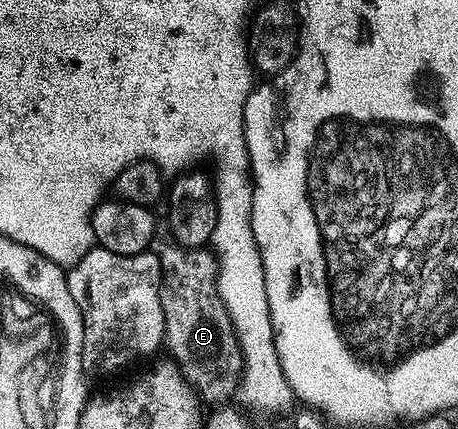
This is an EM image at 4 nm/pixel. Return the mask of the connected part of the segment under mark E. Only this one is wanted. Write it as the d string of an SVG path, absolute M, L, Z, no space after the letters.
M164 219L157 222L151 248L159 255L160 259L160 298L164 304L166 345L172 348L173 355L171 354L171 356L205 402L231 402L228 400L231 397L233 400L233 397L237 394L240 371L243 365L236 332L230 323L230 315L226 315L226 307L216 290L217 267L215 254L205 248L181 248L177 241L173 239L173 235L168 229L168 222Z

